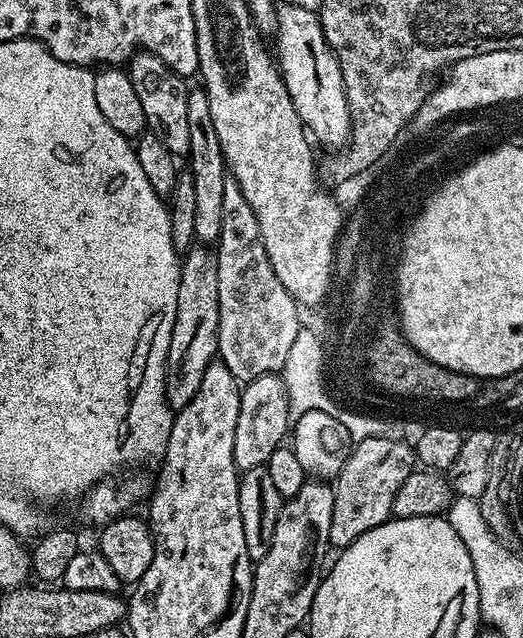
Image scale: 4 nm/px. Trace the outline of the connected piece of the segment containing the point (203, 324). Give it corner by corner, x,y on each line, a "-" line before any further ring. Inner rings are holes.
195,244
181,259
180,288
176,296
176,320
172,324
172,340
166,357
166,402
177,412
196,396
204,368
215,361
218,352
218,325
220,324
220,280
218,256
213,249

